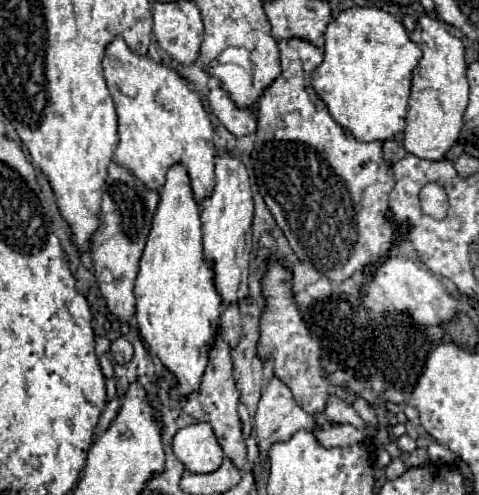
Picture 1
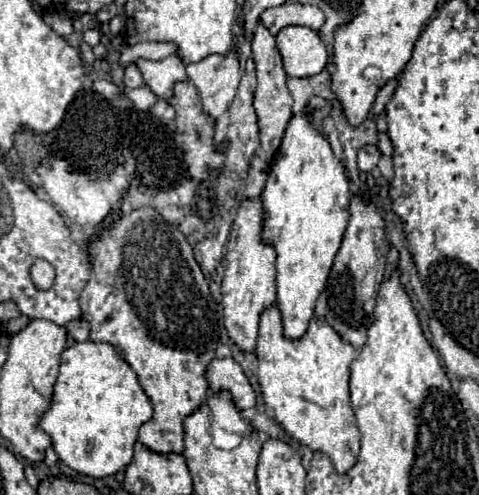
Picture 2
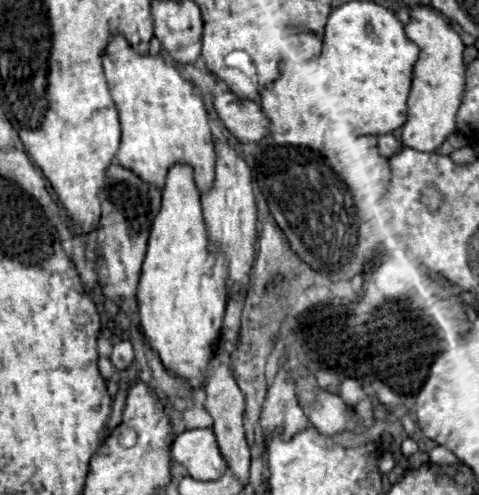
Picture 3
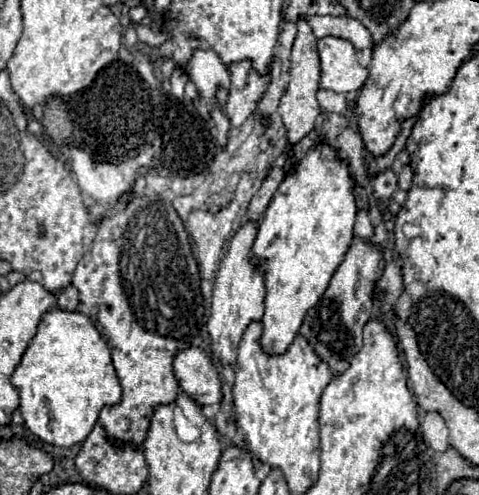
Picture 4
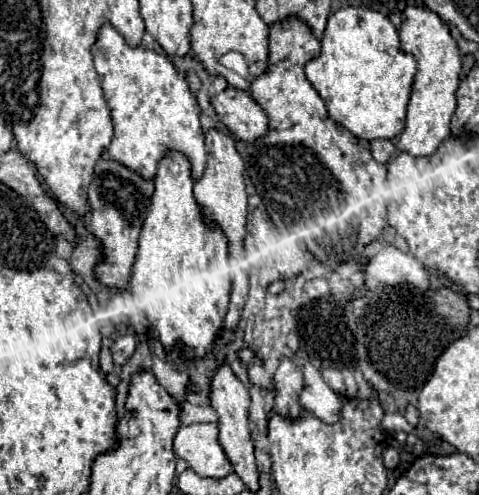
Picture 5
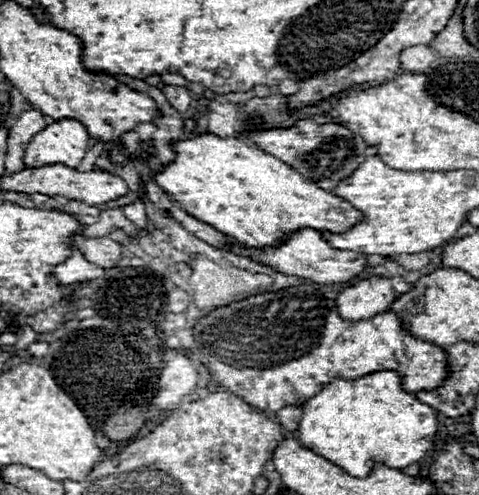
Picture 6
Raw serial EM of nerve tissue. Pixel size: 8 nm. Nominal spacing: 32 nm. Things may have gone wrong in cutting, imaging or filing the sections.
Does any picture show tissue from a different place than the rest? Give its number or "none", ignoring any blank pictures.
none

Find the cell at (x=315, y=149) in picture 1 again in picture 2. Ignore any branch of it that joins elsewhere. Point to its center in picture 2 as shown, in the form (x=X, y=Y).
(x=145, y=294)

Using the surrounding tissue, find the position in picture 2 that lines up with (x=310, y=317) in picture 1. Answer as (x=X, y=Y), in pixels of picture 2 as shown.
(x=176, y=172)

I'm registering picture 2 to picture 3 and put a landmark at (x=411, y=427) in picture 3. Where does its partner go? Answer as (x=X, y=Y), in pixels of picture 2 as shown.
(x=88, y=57)

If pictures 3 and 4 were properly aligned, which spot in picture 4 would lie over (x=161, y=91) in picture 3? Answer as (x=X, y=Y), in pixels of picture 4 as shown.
(x=269, y=426)

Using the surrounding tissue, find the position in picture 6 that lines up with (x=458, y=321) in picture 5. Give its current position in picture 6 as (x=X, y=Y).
(x=103, y=428)

